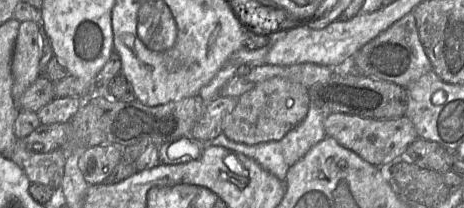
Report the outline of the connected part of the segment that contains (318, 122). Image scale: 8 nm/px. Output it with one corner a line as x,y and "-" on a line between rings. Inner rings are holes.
310,102
308,113
303,121
291,129
282,139
278,141
248,145
234,142
221,133
211,141
207,141
207,144
208,146
220,146
241,153
246,157
256,161
262,168
284,182
288,170
313,146
327,137
323,126
324,118
326,115
328,114
325,114
320,108

